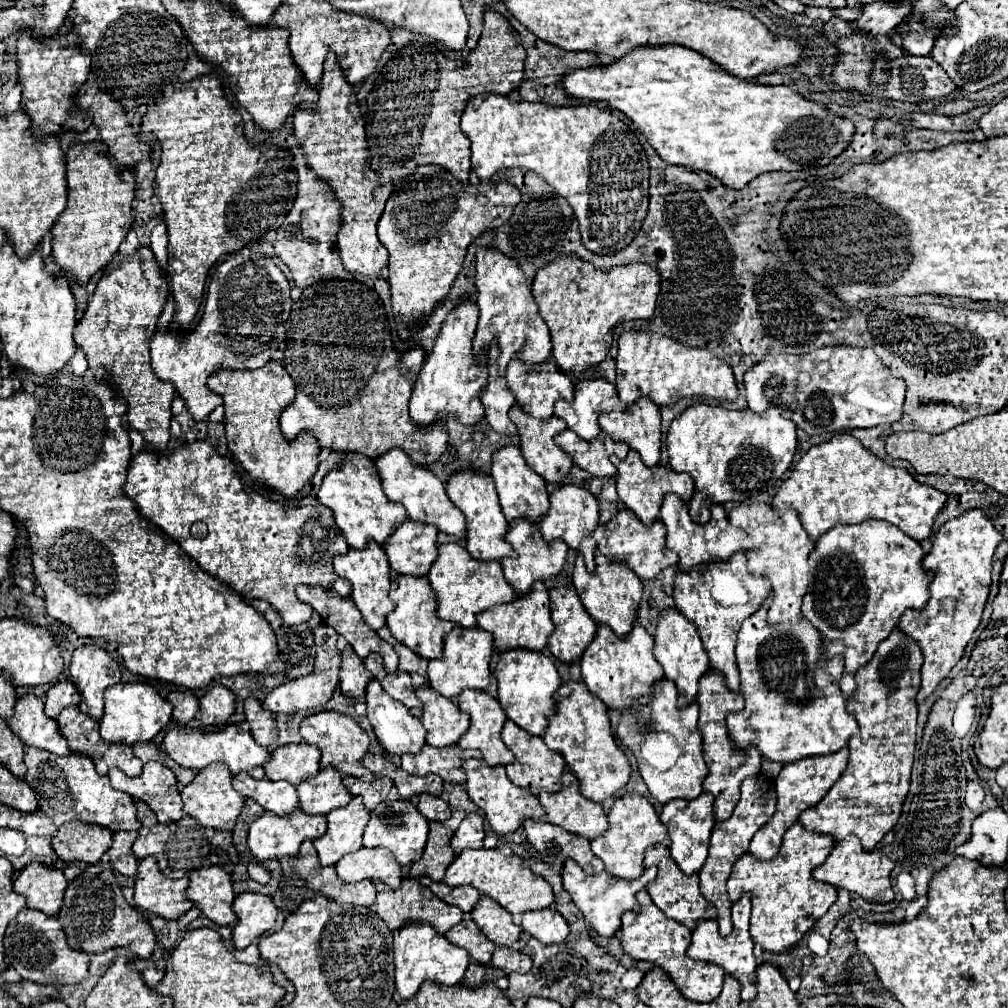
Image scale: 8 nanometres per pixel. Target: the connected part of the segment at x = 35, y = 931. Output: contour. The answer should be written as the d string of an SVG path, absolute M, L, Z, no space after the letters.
M22 909L16 919L10 921L6 935L4 935L4 949L10 967L18 971L18 975L26 981L34 983L52 983L52 985L66 985L66 983L80 983L88 975L90 955L80 953L68 947L64 929L56 917L48 917L36 909Z

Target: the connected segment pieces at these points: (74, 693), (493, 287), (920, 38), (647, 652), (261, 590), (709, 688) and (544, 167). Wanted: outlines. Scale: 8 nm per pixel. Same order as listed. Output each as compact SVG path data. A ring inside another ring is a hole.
M64 679L64 681L58 681L54 683L48 693L46 693L46 715L56 719L60 715L60 711L64 707L70 707L70 705L78 705L80 703L80 693L76 689L76 685L72 685L72 681Z
M480 247L476 253L476 287L478 287L476 303L480 307L480 321L474 337L474 351L480 353L498 337L500 373L506 371L506 365L514 355L520 357L526 365L536 365L546 361L552 353L550 331L544 319L540 317L538 305L532 297L532 281L524 277L520 265L504 257L500 249Z
M910 18L898 26L902 47L912 55L930 55L934 47L937 27L927 27L922 21Z
M634 621L632 631L626 637L618 637L608 625L600 625L596 631L594 641L586 647L586 651L580 657L582 667L582 679L588 685L590 693L596 695L606 703L606 707L622 711L632 705L632 701L646 703L652 691L652 685L664 677L664 671L658 661L654 661L652 655L654 639L652 635Z
M206 441L184 443L170 455L146 449L140 451L130 461L124 493L138 505L140 513L146 519L156 523L166 535L170 535L194 561L198 561L198 565L206 573L230 585L244 599L268 601L282 615L286 625L300 625L312 617L313 608L298 601L294 593L296 585L300 583L322 585L340 593L342 597L350 597L352 593L350 581L338 577L332 569L332 557L348 551L348 543L340 529L336 529L332 511L318 503L318 499L312 495L304 497L296 509L290 509L288 505L280 505L258 493L246 493L234 461L218 455L218 451ZM198 521L208 525L208 535L202 539L196 539L190 533L190 527Z
M708 669L704 677L700 679L700 689L698 689L698 703L700 703L700 719L698 719L698 729L702 733L702 743L704 743L704 761L708 765L708 777L704 781L704 791L710 791L716 801L714 801L714 815L716 821L724 821L732 815L738 799L740 799L740 783L750 777L760 773L760 753L756 749L736 749L732 745L732 739L728 737L728 725L726 725L726 713L728 711L740 711L744 707L744 697L742 693L728 693L724 687L724 679L718 673L712 673Z
M482 93L468 99L462 113L462 131L472 141L472 171L488 181L496 171L524 167L544 177L574 209L580 223L582 243L594 253L624 249L638 233L648 211L648 157L634 129L612 109L596 105L560 107L530 103L510 95Z

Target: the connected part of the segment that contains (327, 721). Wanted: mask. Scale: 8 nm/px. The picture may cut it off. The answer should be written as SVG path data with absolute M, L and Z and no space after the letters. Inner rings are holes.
M320 711L320 713L314 713L314 715L302 719L302 723L300 723L300 735L304 737L306 743L320 747L320 751L322 751L320 765L322 767L336 765L336 769L340 773L358 777L362 781L372 781L374 779L372 771L368 771L362 765L362 757L366 755L368 745L370 745L368 733L352 717L342 715L342 713L336 713L336 711Z

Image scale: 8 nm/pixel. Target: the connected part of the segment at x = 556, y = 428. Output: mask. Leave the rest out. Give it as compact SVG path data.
M516 403L512 405L512 409L510 409L508 415L510 415L510 419L516 423L516 427L518 427L520 449L522 449L522 455L524 455L526 463L528 463L542 479L546 479L546 481L550 481L550 483L560 483L560 481L568 475L568 471L570 471L570 467L572 467L572 459L568 457L568 453L564 453L562 449L558 449L556 443L554 443L554 435L556 435L556 433L562 433L562 429L566 429L564 419L552 415L548 421L538 421L536 417L528 417L528 413L524 413L524 411L520 409L520 405L516 405Z

